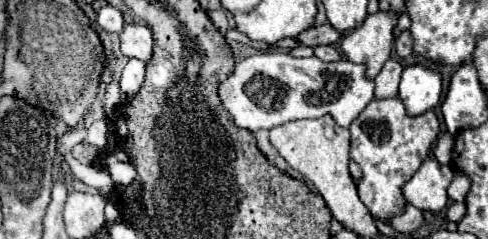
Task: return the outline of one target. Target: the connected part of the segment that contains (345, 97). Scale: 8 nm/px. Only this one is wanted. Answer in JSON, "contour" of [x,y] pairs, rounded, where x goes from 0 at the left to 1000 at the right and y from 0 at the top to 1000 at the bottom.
{"contour":[[[551,209],[551,218],[527,218],[494,259],[482,268],[482,301],[449,351],[449,410],[457,444],[477,485],[482,519],[490,536],[506,536],[514,552],[527,552],[535,536],[564,536],[572,519],[617,502],[617,494],[641,494],[678,477],[682,502],[695,527],[715,536],[715,519],[736,485],[736,469],[764,418],[764,335],[748,318],[748,268],[723,268],[707,243],[691,259],[662,259],[650,234],[637,243],[605,243],[592,218]]]}

